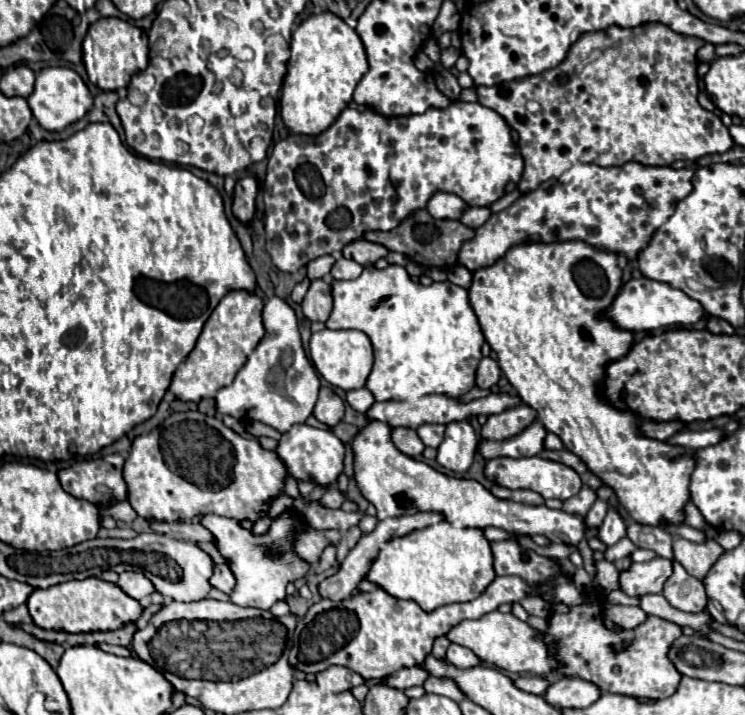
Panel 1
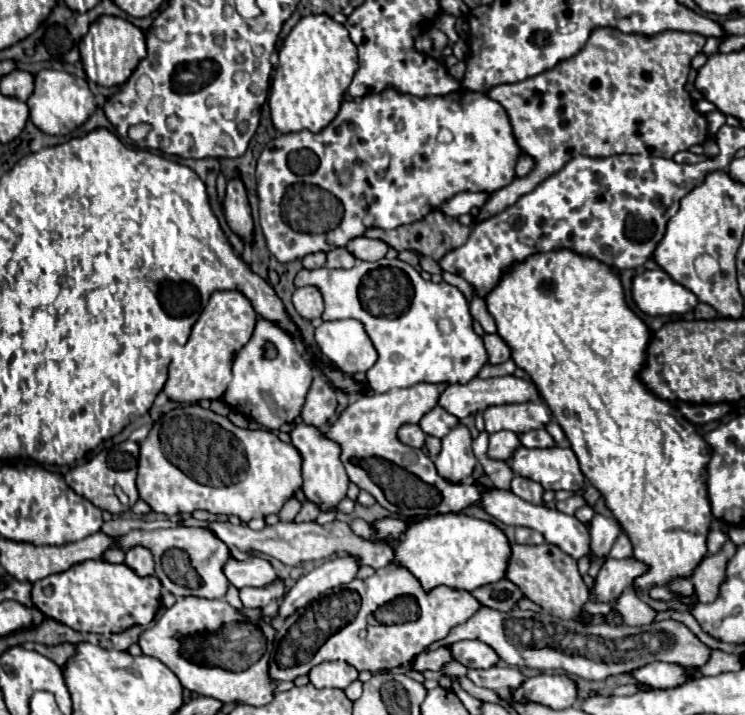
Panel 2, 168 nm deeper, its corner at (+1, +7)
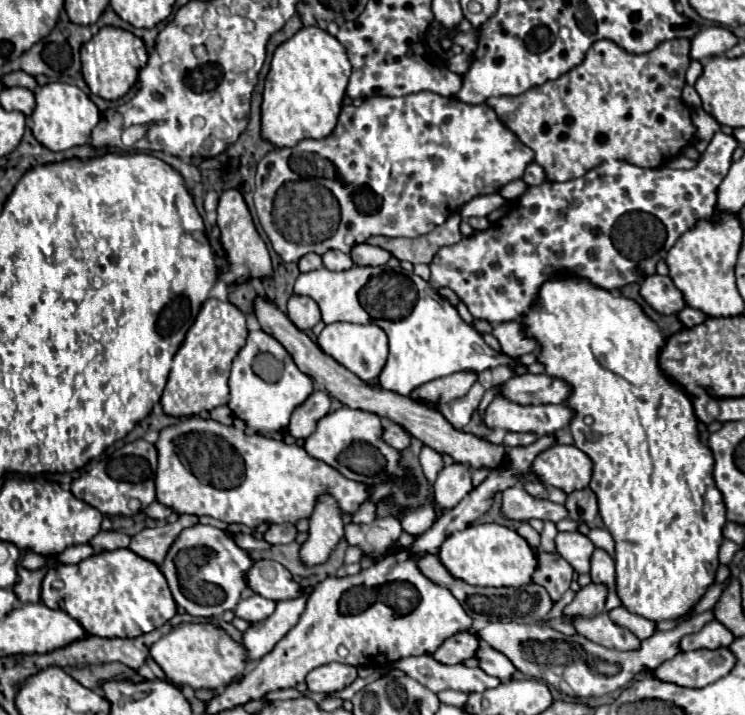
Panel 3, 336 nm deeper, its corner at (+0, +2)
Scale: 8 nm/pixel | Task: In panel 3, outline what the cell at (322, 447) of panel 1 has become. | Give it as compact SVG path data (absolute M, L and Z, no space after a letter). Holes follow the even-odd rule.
M323 495L309 519L309 537L299 549L301 563L313 567L329 561L341 537L343 537L341 511L333 497Z

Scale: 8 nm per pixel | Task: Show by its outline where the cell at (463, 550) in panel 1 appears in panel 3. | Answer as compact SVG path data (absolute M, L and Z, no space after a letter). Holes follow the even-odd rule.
M485 523L485 525L471 525L451 537L445 539L445 543L439 549L439 559L441 563L451 571L453 577L463 579L471 585L481 585L481 587L519 587L519 585L529 585L531 583L531 573L535 573L535 549L513 529L497 523Z

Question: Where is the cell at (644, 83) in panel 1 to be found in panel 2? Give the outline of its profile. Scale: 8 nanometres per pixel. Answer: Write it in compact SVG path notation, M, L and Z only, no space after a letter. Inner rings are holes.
M596 28L586 46L568 60L558 62L554 68L540 72L514 84L498 84L488 96L500 102L510 118L514 136L522 152L534 158L534 168L528 176L516 178L506 188L494 192L482 206L476 220L484 220L512 206L520 196L534 190L542 180L556 174L568 160L578 154L584 156L614 156L614 154L646 154L660 158L674 158L680 150L690 150L694 144L704 144L708 134L708 120L702 116L686 92L688 72L692 58L702 50L706 38L690 32L666 30L654 36L626 34L616 28Z

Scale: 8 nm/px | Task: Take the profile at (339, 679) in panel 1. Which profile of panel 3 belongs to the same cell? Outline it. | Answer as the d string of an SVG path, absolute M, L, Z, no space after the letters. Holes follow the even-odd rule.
M327 663L317 669L313 669L305 683L309 691L315 693L335 693L345 689L357 679L357 669L353 665L343 665L343 663Z

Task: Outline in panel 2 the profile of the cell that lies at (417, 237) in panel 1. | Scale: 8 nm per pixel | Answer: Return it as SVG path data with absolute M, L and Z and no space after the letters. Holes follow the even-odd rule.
M434 210L430 212L428 216L424 216L422 220L414 222L414 224L406 224L406 226L398 226L394 230L382 230L382 228L368 228L364 232L364 236L368 238L378 238L378 240L384 240L388 246L392 246L394 250L402 252L402 250L412 250L420 256L430 256L434 258L436 262L442 260L442 256L446 256L446 252L452 252L454 248L460 248L468 236L470 236L472 228L470 226L464 226L460 224L456 218L452 216L446 216L442 214L440 210Z

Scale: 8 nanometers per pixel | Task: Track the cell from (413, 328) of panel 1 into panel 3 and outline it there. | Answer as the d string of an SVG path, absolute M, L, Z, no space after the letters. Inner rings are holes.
M353 265L347 271L335 273L321 267L299 275L295 281L295 293L311 297L319 305L325 323L349 321L373 323L381 327L389 337L389 359L387 369L383 367L379 375L379 383L383 389L399 395L409 395L419 385L457 371L481 373L491 367L507 365L515 375L527 373L527 367L521 365L517 357L507 357L501 351L493 351L431 283L411 271L391 269L387 265Z

